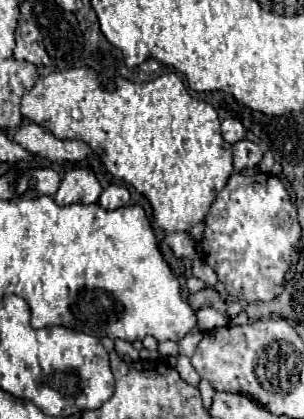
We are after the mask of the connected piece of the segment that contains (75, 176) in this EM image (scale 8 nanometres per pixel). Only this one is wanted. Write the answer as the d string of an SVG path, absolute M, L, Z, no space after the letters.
M69 170L61 180L61 186L55 194L55 202L59 206L71 204L95 204L101 196L103 188L91 170Z

